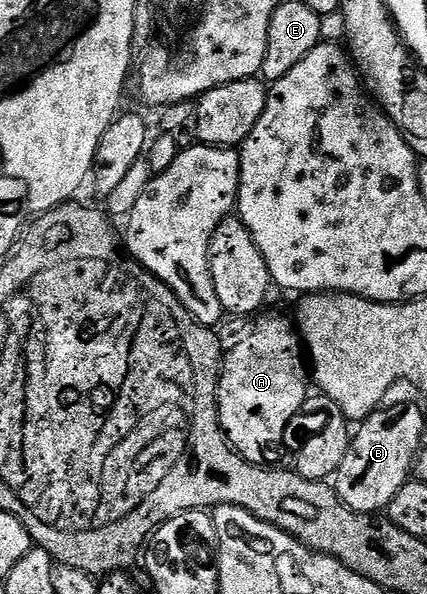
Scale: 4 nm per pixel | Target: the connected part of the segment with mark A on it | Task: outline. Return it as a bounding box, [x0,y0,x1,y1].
[216,315,310,469]

